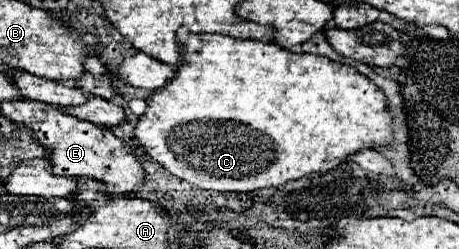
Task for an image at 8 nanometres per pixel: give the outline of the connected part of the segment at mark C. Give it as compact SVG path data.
M185 29L177 33L177 41L183 45L183 59L181 65L175 71L173 81L155 91L153 97L149 99L149 109L147 113L139 119L135 127L135 137L139 143L145 147L145 151L159 161L165 169L169 169L175 177L181 177L189 181L195 187L201 189L213 189L213 191L255 191L263 187L281 187L287 181L301 179L309 173L325 173L331 171L339 165L347 163L347 157L365 151L365 149L375 149L381 145L391 145L395 141L393 137L393 113L387 107L387 97L385 93L365 75L361 75L355 67L343 65L337 61L331 61L321 55L311 55L311 53L291 53L289 49L283 49L275 43L267 41L253 41L253 39L235 39L235 37L225 37L225 35L191 35Z

